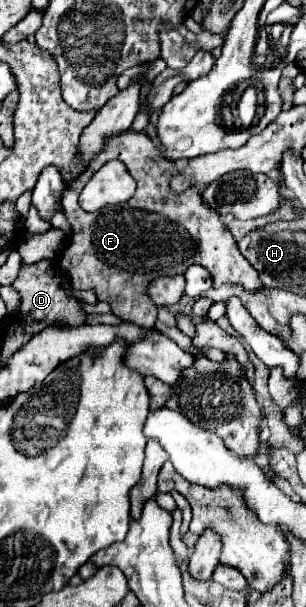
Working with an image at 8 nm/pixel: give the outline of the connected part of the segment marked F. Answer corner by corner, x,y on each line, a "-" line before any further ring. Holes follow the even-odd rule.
121,131
105,143
105,149
93,157
87,170
80,175
74,184
63,195
62,206
64,215
70,225
73,225
71,239
63,251
63,257
69,261
69,279
73,283
73,289
81,291
95,291
99,301
107,301
111,307
111,313
119,319
125,319
129,323
135,323
145,329
153,329
157,323
157,305
151,301
147,295
147,285
149,281
161,277
161,275
183,275
189,265
203,265
211,277
215,279
215,287
221,285
243,285
249,291
261,289
261,279
253,265
241,255
237,241
233,239
231,231
223,225
221,217
213,209
205,209
201,195
197,189
187,189
185,193
173,193
169,189
171,177
177,173
175,163
167,161
161,157
161,151
153,145
153,141
141,133
141,131
-
117,159
123,161
137,181
137,193
119,205
103,207
99,213
87,213
79,207
80,192
87,184
89,179
103,166
107,161

